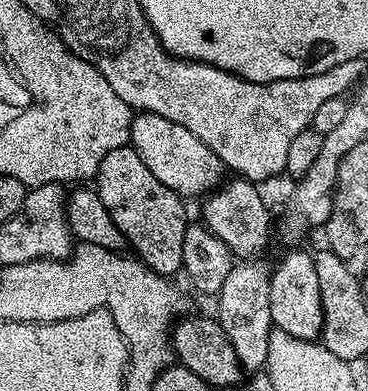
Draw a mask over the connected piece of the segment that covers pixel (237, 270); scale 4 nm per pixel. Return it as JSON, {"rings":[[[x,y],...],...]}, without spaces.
{"rings":[[[244,260],[233,265],[230,276],[226,276],[226,284],[222,284],[218,301],[220,314],[218,321],[226,336],[234,344],[234,352],[238,352],[238,360],[245,371],[263,371],[268,360],[270,332],[274,329],[270,316],[270,277],[269,267],[259,266],[259,261]]]}

